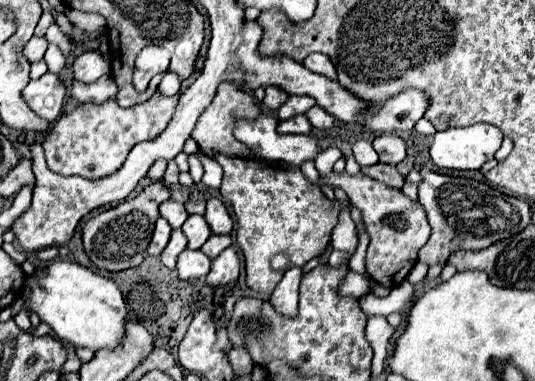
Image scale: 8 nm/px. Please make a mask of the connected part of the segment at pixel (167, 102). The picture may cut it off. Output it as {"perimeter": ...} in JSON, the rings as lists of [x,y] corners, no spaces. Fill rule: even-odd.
{"perimeter":[[[155,90],[147,102],[135,104],[131,108],[121,108],[117,100],[107,100],[107,104],[89,102],[77,106],[71,114],[63,114],[59,120],[55,120],[51,132],[41,142],[49,170],[63,176],[79,174],[87,180],[111,176],[123,166],[129,150],[135,144],[155,140],[155,136],[167,128],[175,112],[175,104],[179,104],[179,96],[181,94],[165,96],[161,90]]]}

